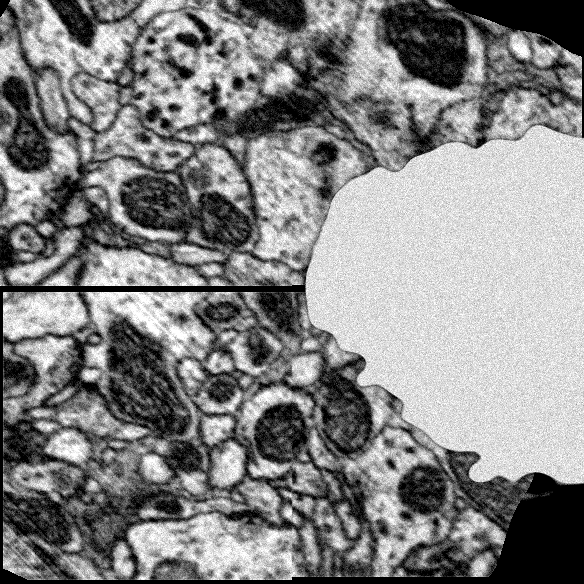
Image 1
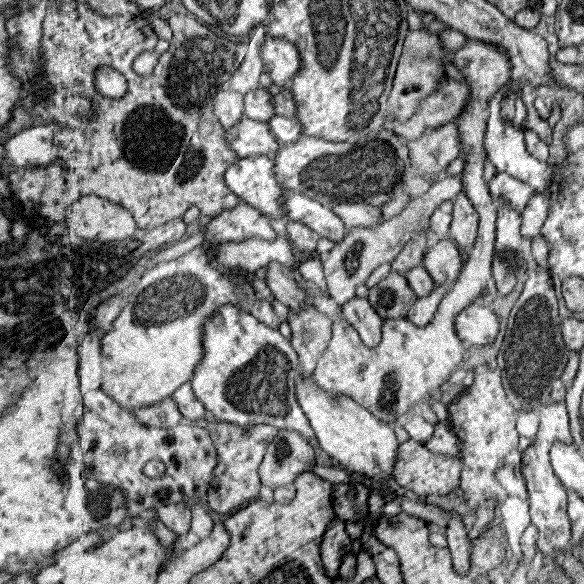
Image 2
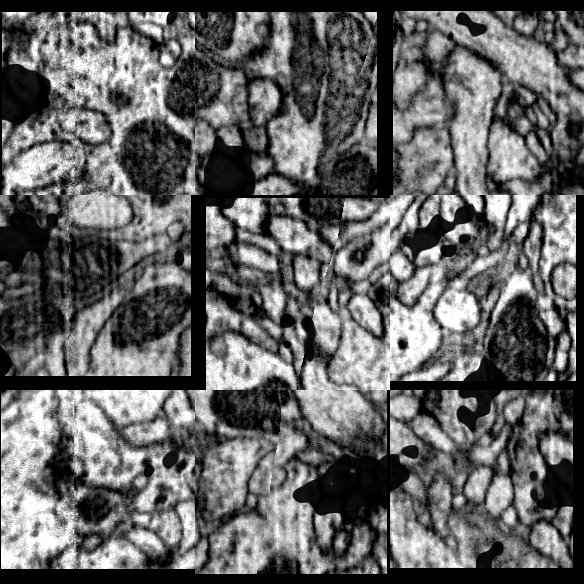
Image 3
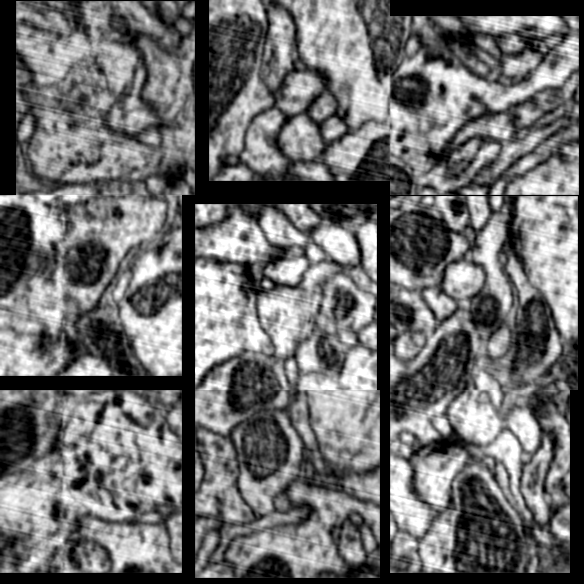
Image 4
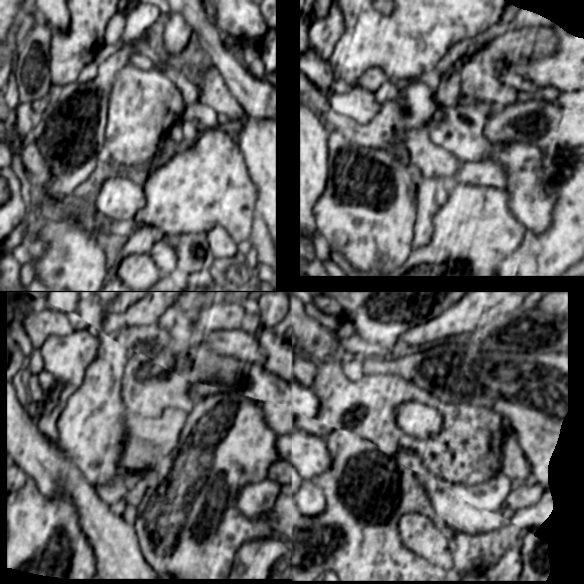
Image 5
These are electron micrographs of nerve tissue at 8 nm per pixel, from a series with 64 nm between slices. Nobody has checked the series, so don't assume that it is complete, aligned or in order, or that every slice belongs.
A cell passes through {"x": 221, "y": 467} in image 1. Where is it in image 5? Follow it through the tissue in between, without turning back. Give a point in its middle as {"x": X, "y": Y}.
{"x": 138, "y": 272}

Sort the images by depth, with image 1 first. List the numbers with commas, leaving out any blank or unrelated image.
1, 4, 2, 3, 5

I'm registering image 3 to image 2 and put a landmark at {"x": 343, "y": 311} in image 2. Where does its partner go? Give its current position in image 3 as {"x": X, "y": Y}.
{"x": 350, "y": 309}

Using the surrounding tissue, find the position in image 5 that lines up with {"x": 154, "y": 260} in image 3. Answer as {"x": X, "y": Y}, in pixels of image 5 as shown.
{"x": 381, "y": 352}

